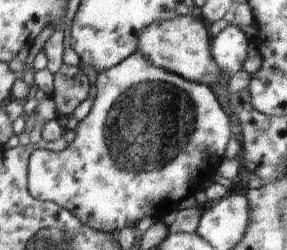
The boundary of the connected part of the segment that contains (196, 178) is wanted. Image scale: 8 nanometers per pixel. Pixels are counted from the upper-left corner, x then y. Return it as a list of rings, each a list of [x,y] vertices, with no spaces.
[[[139,51],[129,55],[129,58],[126,58],[124,62],[117,66],[99,72],[95,85],[97,86],[97,97],[93,101],[89,115],[77,125],[75,141],[69,144],[67,149],[59,152],[51,152],[45,149],[33,151],[28,165],[28,191],[32,193],[32,196],[67,208],[77,219],[81,219],[81,223],[85,223],[93,229],[112,233],[112,231],[122,231],[128,226],[135,227],[144,217],[162,219],[166,213],[177,211],[177,207],[185,197],[194,196],[196,192],[201,190],[205,191],[210,184],[214,183],[215,175],[218,174],[217,169],[219,169],[219,165],[222,165],[221,161],[223,161],[227,141],[231,137],[231,129],[229,129],[231,125],[229,125],[229,117],[225,115],[225,111],[221,109],[213,91],[207,85],[185,81],[179,75],[161,69],[161,67],[155,67],[151,63],[151,59],[144,57],[143,53],[139,53]]]

